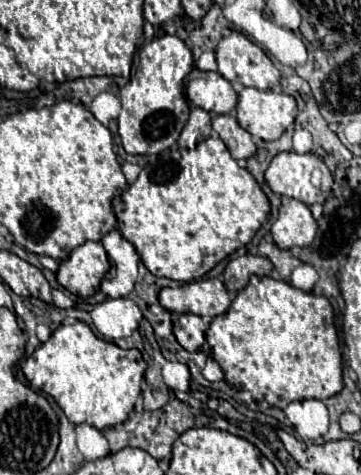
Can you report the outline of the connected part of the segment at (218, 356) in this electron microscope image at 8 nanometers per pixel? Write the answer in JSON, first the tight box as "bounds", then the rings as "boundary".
{"bounds":[205,275,343,409],"boundary":[[[253,275],[249,283],[237,291],[227,313],[213,317],[205,337],[211,347],[211,357],[225,373],[225,381],[237,389],[247,389],[255,401],[267,401],[271,407],[283,409],[291,401],[327,399],[343,389],[341,351],[331,303],[327,303],[327,297],[305,293],[287,281]]]}

